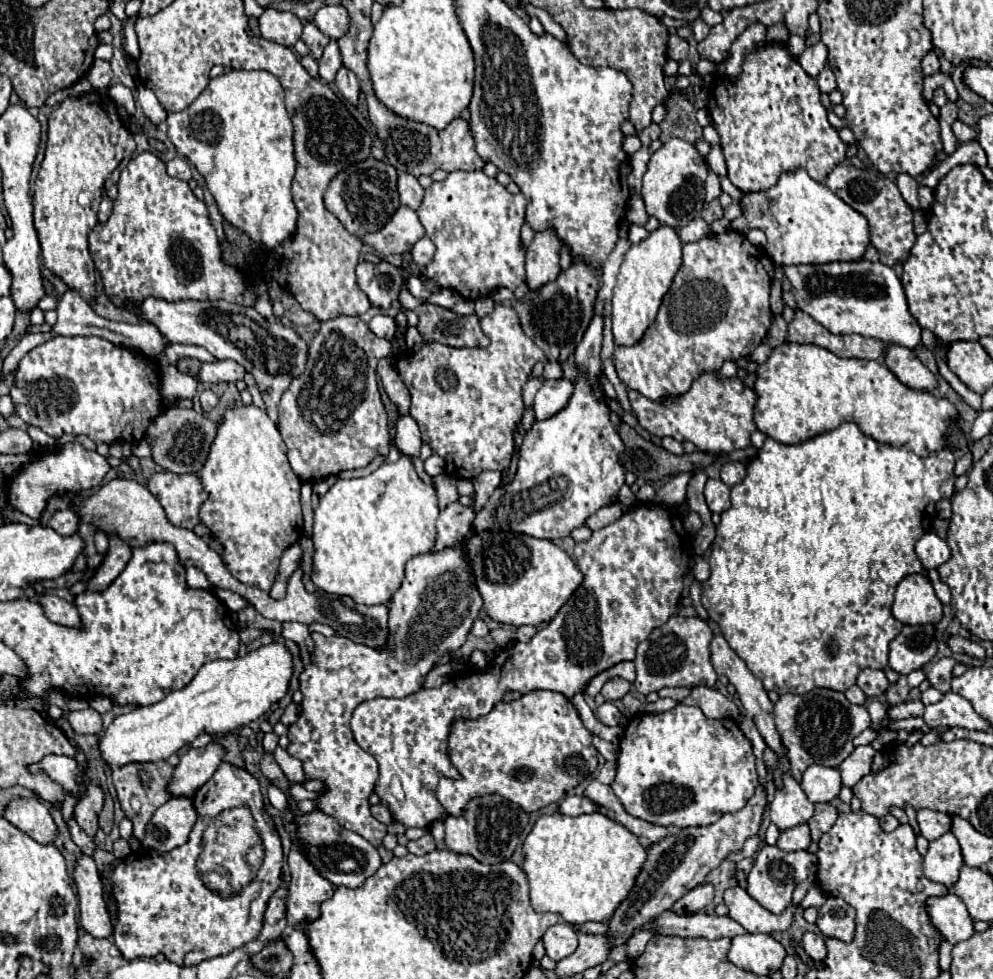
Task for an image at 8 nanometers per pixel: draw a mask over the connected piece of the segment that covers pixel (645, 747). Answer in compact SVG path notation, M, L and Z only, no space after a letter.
M678 704L674 710L662 714L634 716L620 742L618 774L612 790L628 814L658 826L708 826L722 814L738 812L746 806L758 784L756 764L750 740L742 734L734 720L710 720L698 706Z

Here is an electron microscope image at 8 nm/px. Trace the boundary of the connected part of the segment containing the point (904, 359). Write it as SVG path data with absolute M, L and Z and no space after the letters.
M890 344L884 352L884 364L892 374L898 376L898 380L914 390L932 390L936 388L934 374L918 360L918 356L902 346Z

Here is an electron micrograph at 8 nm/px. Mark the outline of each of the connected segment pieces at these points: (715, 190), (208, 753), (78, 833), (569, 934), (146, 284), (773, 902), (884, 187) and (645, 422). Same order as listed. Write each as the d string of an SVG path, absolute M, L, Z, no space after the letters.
M710 170L708 178L706 178L706 204L710 204L714 198L720 196L720 182L718 182L718 176Z
M210 742L204 748L190 748L180 764L174 768L174 782L168 786L172 796L192 796L200 786L204 786L218 766L224 762L226 748L218 742Z
M74 818L68 822L68 828L70 828L70 834L72 834L72 840L74 844L86 854L86 856L92 856L96 852L96 840L92 836L88 836L84 830L80 830L80 826L74 822Z
M560 922L552 928L548 928L548 932L544 934L542 940L544 940L544 946L546 946L546 954L554 962L560 962L562 958L574 954L576 946L578 946L578 938L574 934L574 928L566 922Z
M144 152L132 158L130 164L122 170L114 210L106 222L98 222L92 228L88 244L96 270L102 276L104 292L108 300L120 310L130 304L140 306L146 298L162 298L166 302L226 300L240 306L254 306L256 296L250 284L236 268L222 262L220 240L212 226L206 204L194 196L188 182L168 176L164 162L152 152Z
M764 844L762 850L756 854L756 862L754 868L748 874L748 888L746 892L760 902L766 910L770 910L772 914L780 914L784 912L784 908L788 906L788 902L792 900L792 892L796 888L796 884L800 884L802 880L808 878L810 870L808 866L816 866L816 856L800 850L800 852L784 852L776 846L768 846Z
M838 164L828 174L826 186L868 220L870 242L878 250L882 264L894 266L896 262L904 262L908 258L908 254L916 242L916 234L914 234L914 226L912 226L914 210L902 198L894 180L890 180L878 172L872 172L872 170L860 170L852 164Z
M702 374L692 384L688 394L680 398L670 398L664 404L652 402L636 390L628 390L628 398L630 398L632 410L636 412L640 426L646 428L650 434L658 438L672 436L680 442L690 440L702 452L720 454L720 452L748 448L750 436L756 430L756 424L752 420L756 394L750 388L742 386L742 382L736 378L718 380L716 374Z

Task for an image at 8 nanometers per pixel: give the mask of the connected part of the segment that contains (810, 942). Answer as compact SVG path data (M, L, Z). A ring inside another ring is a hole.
M804 932L804 938L802 938L802 948L806 950L806 954L820 962L826 958L826 946L824 946L824 938L820 934L814 934L814 932Z

